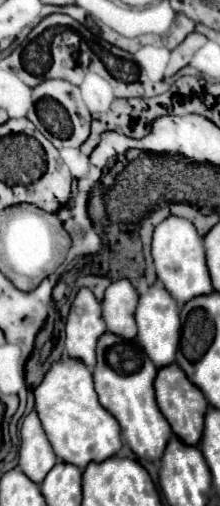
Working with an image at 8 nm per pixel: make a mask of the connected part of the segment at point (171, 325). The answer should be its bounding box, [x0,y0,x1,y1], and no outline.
[135,282,181,368]

